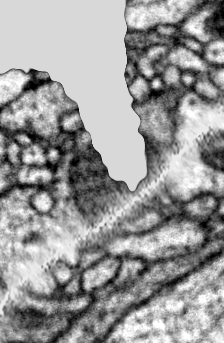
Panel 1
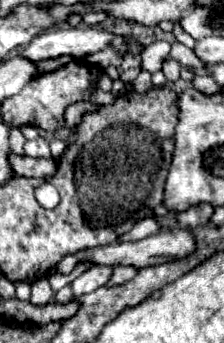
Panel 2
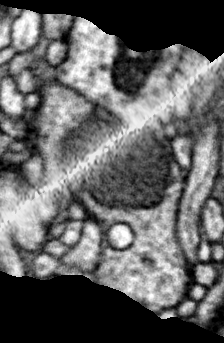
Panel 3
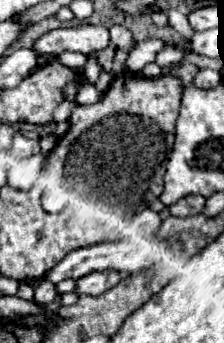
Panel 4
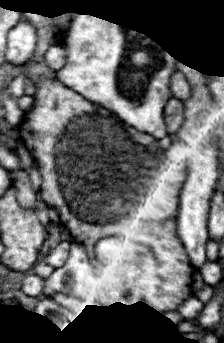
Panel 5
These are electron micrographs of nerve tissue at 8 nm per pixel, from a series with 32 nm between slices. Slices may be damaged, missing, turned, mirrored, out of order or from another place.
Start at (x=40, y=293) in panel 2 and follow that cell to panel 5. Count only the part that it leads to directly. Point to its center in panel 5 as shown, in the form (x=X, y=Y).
(x=213, y=273)

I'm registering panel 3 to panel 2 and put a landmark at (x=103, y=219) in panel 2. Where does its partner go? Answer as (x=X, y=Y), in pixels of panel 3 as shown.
(x=155, y=186)

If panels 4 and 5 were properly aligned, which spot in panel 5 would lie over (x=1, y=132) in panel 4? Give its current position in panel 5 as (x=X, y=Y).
(x=40, y=270)

